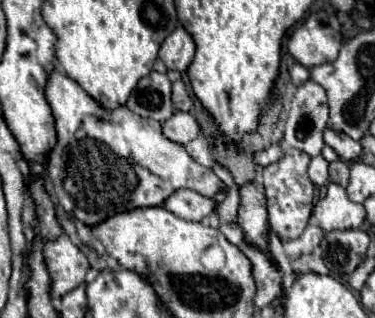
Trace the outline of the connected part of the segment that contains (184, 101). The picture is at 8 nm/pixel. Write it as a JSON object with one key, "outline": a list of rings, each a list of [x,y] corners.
{"outline":[[[183,80],[173,82],[173,102],[175,102],[175,108],[183,112],[189,112],[193,108],[193,98]]]}

